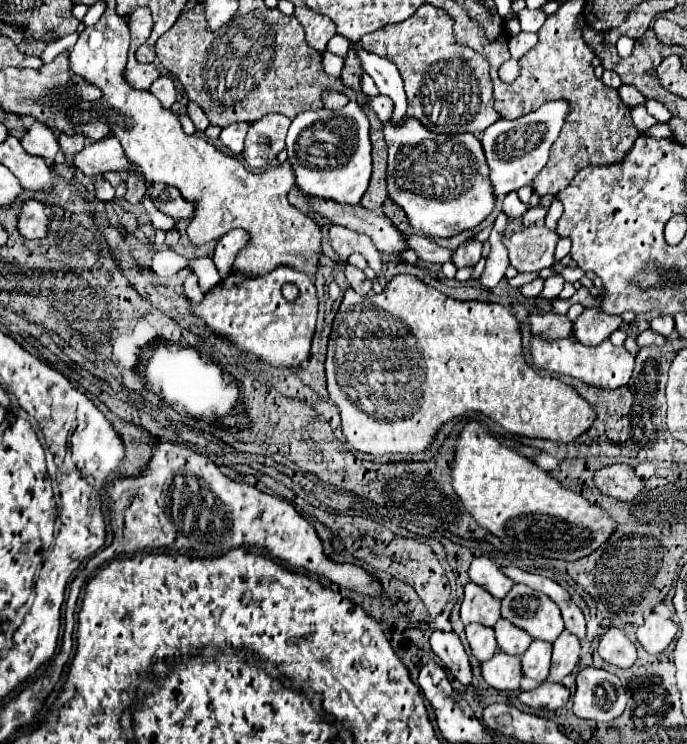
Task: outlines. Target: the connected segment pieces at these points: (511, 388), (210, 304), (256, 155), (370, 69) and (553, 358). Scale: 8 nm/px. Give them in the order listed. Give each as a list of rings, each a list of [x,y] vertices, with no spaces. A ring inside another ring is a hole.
[[[396,275],[380,295],[360,297],[348,289],[332,327],[326,357],[328,393],[340,407],[342,431],[356,451],[374,457],[422,453],[432,445],[440,425],[466,411],[480,411],[514,435],[558,443],[576,441],[596,419],[594,407],[572,385],[540,375],[526,365],[520,323],[502,305],[454,301],[414,275]]]
[[[278,267],[264,277],[244,277],[240,273],[230,273],[218,287],[206,293],[200,305],[192,305],[196,317],[206,321],[206,325],[222,333],[234,347],[268,361],[274,367],[298,367],[310,357],[310,343],[316,329],[318,297],[314,281],[290,267]],[[284,283],[294,283],[300,291],[296,303],[282,297],[280,287]]]
[[[266,115],[260,121],[254,121],[244,139],[244,159],[252,169],[262,169],[270,165],[278,153],[284,149],[286,131],[290,119],[284,115]]]
[[[358,47],[358,57],[362,61],[364,71],[374,79],[376,87],[380,89],[380,93],[394,101],[396,109],[394,109],[392,125],[396,125],[406,115],[406,107],[408,107],[404,85],[402,85],[402,77],[398,73],[396,65],[392,61],[382,59],[382,57],[374,55],[374,53],[368,53],[368,51],[364,51],[360,47]]]
[[[532,337],[532,359],[538,369],[546,369],[560,375],[576,377],[588,385],[594,387],[606,387],[606,389],[618,389],[624,387],[634,369],[634,355],[630,355],[624,347],[616,347],[606,339],[604,343],[596,347],[586,347],[582,343],[574,343],[572,339],[560,339],[560,341],[544,341],[540,337]]]

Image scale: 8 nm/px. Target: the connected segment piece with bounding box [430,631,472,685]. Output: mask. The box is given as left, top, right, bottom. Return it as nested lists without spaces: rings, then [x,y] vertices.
[[[434,631],[430,637],[430,645],[454,679],[458,679],[464,685],[472,683],[472,667],[468,661],[468,653],[454,631],[452,633]]]

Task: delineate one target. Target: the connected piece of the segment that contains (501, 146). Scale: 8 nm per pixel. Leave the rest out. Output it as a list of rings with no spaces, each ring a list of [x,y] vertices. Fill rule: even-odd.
[[[550,101],[534,113],[528,113],[514,121],[498,119],[486,131],[482,131],[480,143],[482,149],[486,151],[486,163],[490,167],[490,183],[494,189],[494,197],[498,197],[498,201],[506,197],[510,191],[518,191],[520,187],[530,185],[532,179],[542,171],[542,167],[548,163],[548,151],[562,129],[566,113],[568,113],[566,101]]]

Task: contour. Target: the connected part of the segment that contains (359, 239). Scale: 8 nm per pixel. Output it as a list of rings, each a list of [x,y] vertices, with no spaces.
[[[332,225],[328,237],[330,237],[334,251],[342,259],[348,259],[352,253],[360,253],[360,255],[366,257],[370,269],[374,269],[374,271],[382,269],[382,253],[374,247],[374,243],[370,241],[368,235],[350,231],[350,229],[340,227],[340,225]]]

